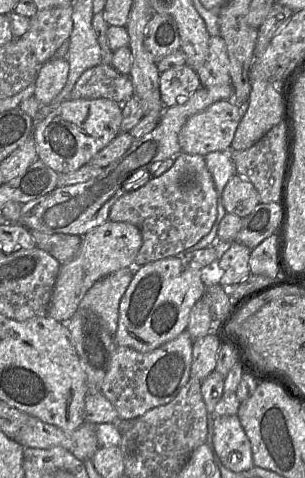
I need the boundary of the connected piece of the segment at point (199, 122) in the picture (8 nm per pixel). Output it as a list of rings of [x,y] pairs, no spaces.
[[[234,100],[218,101],[185,122],[179,134],[181,152],[206,156],[211,152],[229,150],[239,123],[240,108]]]

